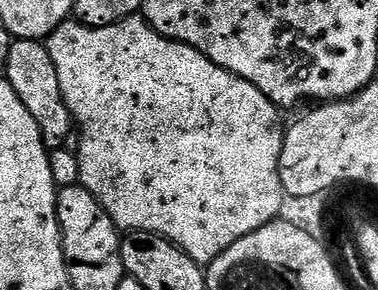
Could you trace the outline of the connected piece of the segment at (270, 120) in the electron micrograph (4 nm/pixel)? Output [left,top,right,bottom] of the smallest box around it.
[45,16,285,264]

